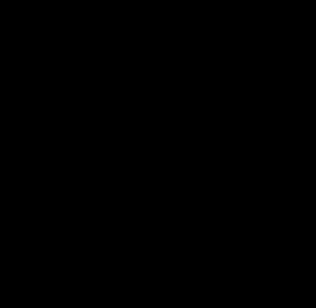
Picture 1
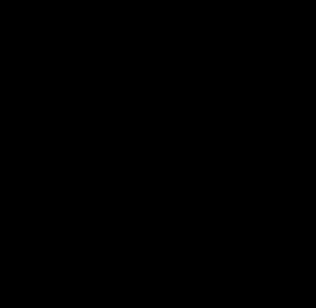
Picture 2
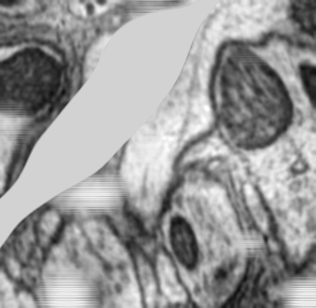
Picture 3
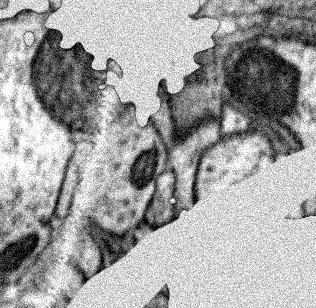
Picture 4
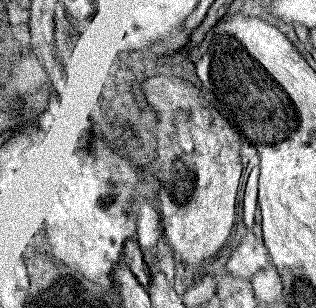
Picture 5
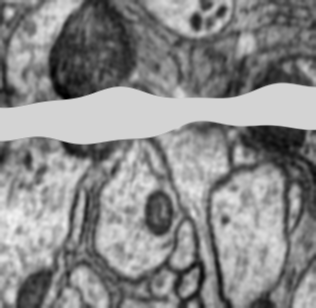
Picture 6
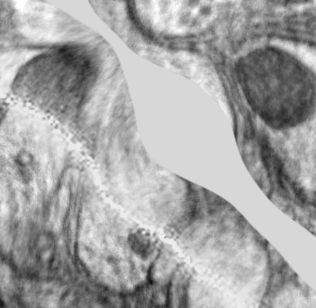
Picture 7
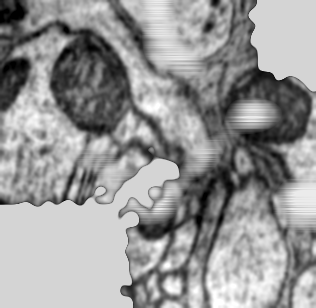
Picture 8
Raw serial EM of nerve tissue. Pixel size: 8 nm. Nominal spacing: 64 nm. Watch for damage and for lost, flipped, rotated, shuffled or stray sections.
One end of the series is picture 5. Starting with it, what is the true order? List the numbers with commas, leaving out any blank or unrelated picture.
5, 6, 4, 8, 3, 7

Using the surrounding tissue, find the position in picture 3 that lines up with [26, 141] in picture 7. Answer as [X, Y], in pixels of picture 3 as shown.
[298, 150]

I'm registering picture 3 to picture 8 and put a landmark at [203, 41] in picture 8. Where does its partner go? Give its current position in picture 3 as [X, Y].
[85, 0]

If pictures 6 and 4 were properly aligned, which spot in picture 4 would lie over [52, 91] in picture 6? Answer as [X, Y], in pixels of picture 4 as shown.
[32, 103]

